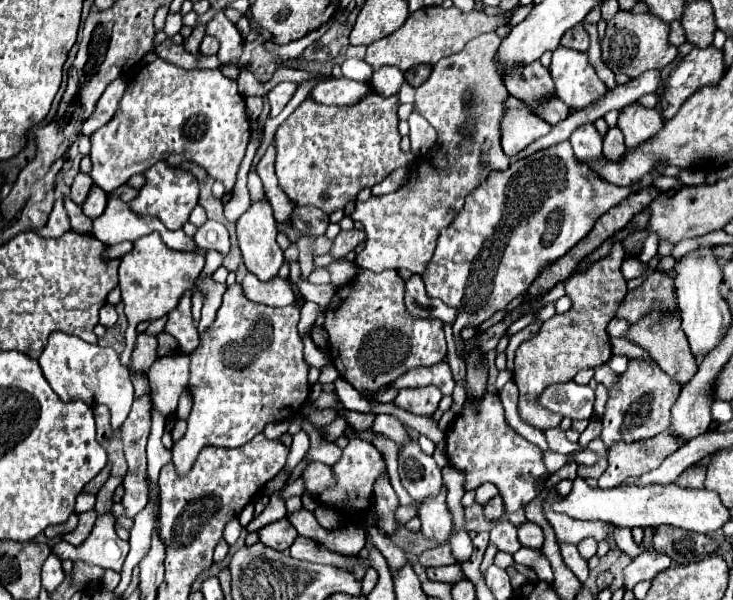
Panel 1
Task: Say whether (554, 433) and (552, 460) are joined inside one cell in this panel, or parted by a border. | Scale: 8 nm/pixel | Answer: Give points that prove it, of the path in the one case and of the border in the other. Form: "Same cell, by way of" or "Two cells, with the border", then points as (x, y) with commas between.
Two cells, with the border (548, 449), (551, 449), (553, 452), (558, 452), (567, 456)

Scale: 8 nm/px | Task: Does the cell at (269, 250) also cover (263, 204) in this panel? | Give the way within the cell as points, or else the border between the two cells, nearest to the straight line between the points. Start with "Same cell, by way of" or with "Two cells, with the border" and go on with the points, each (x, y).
Same cell, by way of (269, 228)

